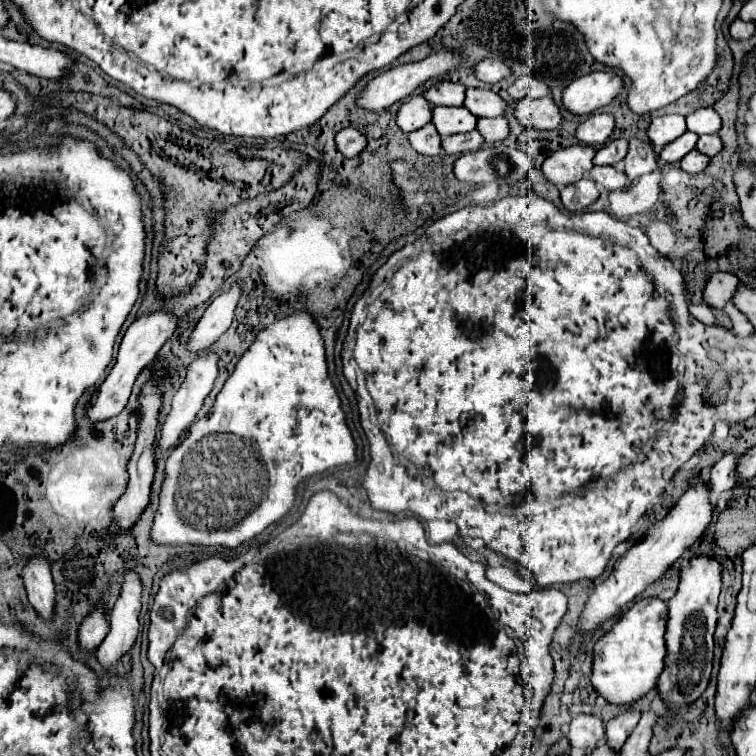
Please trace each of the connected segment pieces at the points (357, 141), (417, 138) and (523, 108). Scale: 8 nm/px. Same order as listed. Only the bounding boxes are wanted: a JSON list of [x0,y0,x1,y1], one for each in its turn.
[[336,128,366,158],[408,124,442,156],[518,96,564,130]]

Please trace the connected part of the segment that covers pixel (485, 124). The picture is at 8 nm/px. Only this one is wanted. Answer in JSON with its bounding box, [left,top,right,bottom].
[478,116,510,144]

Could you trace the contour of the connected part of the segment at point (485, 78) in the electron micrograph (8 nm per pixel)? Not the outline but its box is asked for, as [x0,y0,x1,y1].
[476,58,512,84]

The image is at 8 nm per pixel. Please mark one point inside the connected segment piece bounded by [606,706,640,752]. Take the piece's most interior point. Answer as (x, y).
(617, 730)

